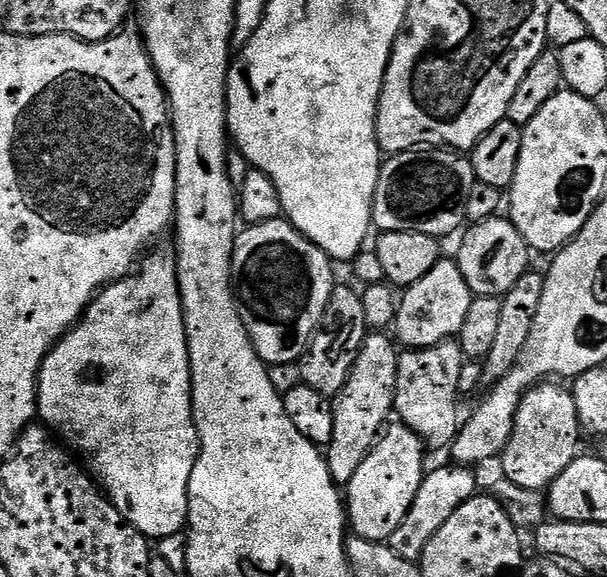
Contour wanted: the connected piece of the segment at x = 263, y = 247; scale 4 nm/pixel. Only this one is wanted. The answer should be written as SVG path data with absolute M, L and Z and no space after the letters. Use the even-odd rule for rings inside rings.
M287 219L249 224L237 235L232 255L234 291L248 337L265 364L303 360L312 337L320 329L326 302L330 302L332 268L328 255Z

